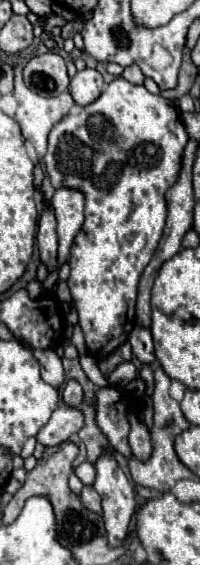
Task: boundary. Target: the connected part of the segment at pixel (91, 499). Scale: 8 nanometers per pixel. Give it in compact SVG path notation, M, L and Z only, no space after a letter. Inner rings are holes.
M84 486L82 494L80 494L80 500L82 500L82 504L84 504L88 510L92 510L92 512L96 512L96 514L102 514L100 496L96 494L96 490L94 490L92 486Z

